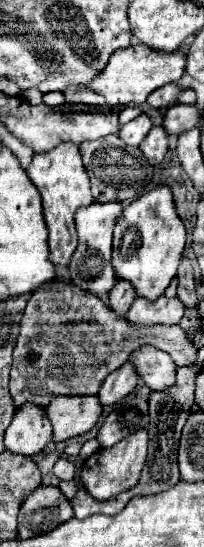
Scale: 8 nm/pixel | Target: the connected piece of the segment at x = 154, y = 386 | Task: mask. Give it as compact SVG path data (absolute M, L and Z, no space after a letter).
M142 346L132 352L132 360L150 390L162 392L176 384L176 364L166 352L154 346Z

